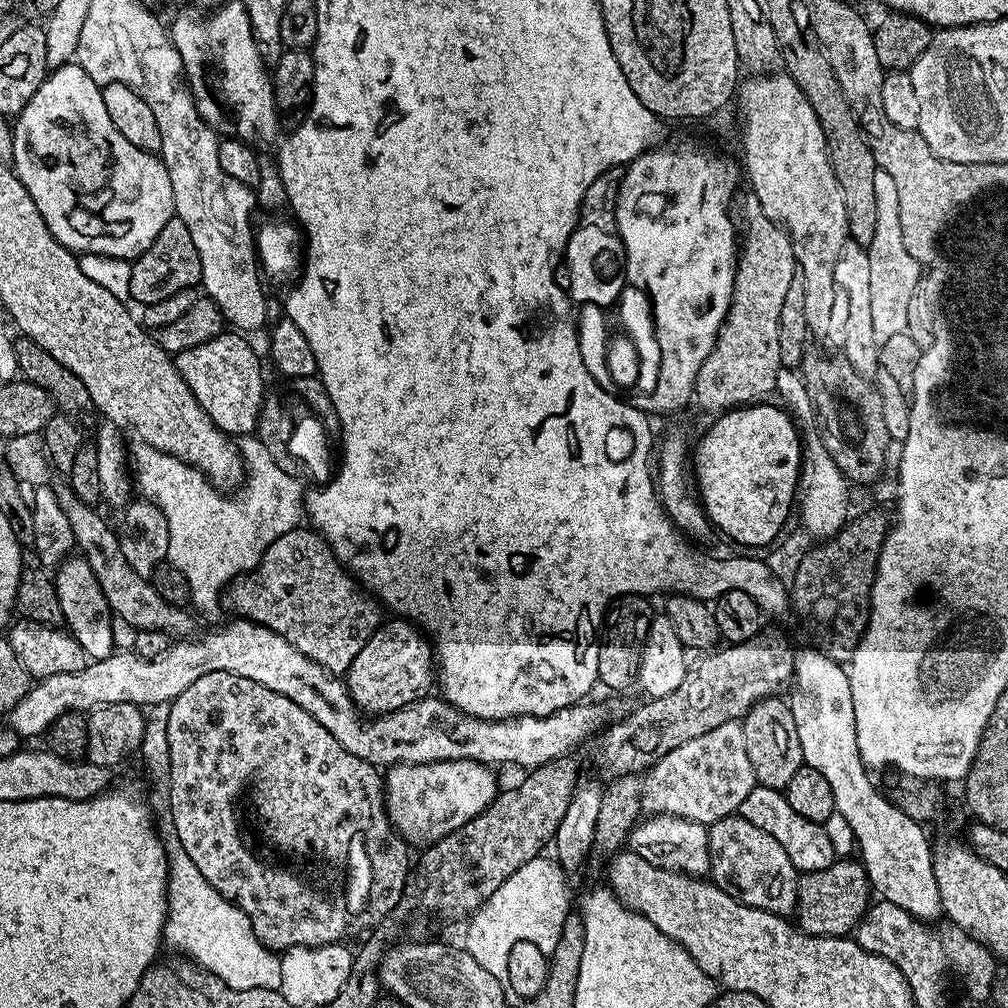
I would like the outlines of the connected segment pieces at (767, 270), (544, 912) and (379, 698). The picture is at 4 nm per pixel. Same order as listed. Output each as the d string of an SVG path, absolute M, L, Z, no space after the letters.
M762 214L755 215L749 218L748 237L745 240L743 237L738 248L732 305L728 317L720 328L706 362L702 362L702 370L698 370L696 379L695 403L700 403L711 414L723 414L733 408L748 406L771 397L768 395L776 392L776 379L782 367L778 350L778 317L782 314L782 301L786 299L790 278L794 278L794 270L798 265L787 230Z
M544 854L536 856L515 870L469 919L464 949L494 976L499 977L505 971L510 950L520 940L534 942L534 946L545 950L558 946L564 922L570 915L572 892L563 869L555 859L546 857Z
M385 619L370 642L358 650L358 658L350 662L346 673L348 696L369 717L410 706L410 702L418 702L434 688L434 652L429 641L412 621L391 619Z

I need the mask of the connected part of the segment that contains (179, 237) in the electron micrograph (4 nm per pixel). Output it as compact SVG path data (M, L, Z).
M179 218L166 222L166 226L162 226L162 230L158 230L158 238L154 238L154 242L150 242L148 249L131 261L131 265L129 297L133 301L136 299L137 305L140 306L162 302L162 298L170 298L170 294L174 294L178 290L196 288L201 283L202 258L198 258L198 249L194 246L194 238L190 235L186 222L182 222Z

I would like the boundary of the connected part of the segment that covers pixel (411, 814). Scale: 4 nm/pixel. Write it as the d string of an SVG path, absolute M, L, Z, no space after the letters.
M434 760L426 764L394 764L383 777L388 823L405 841L439 838L470 822L497 796L491 767L477 760Z

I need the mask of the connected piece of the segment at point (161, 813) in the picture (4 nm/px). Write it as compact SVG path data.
M156 707L156 712L146 712L144 717L144 733L142 742L138 749L138 757L144 763L144 772L148 775L148 780L152 783L152 793L146 796L150 811L158 825L158 835L164 841L164 853L168 855L168 919L164 925L163 939L168 940L177 948L177 953L191 958L200 967L212 972L226 986L237 988L238 990L250 990L251 988L275 988L279 989L282 982L282 966L280 956L272 949L264 947L264 944L254 934L254 930L246 915L237 904L231 904L202 874L198 874L198 866L190 862L190 854L182 850L182 842L178 842L176 827L172 825L172 807L170 806L170 744L166 738L166 727L164 726L164 708Z

